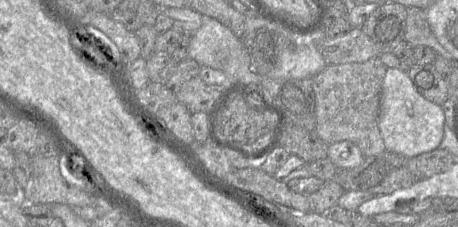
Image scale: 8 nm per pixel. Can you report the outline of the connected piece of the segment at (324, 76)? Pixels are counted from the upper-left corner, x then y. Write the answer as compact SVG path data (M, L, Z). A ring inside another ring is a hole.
M373 57L362 63L326 65L312 77L317 136L328 145L344 140L351 141L365 157L385 152L378 116L386 71L387 67L380 58Z

